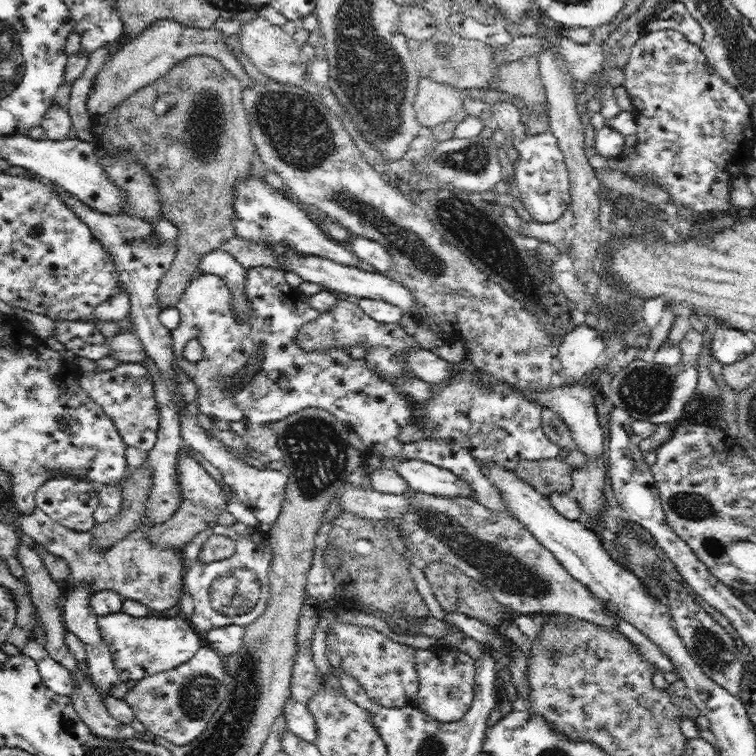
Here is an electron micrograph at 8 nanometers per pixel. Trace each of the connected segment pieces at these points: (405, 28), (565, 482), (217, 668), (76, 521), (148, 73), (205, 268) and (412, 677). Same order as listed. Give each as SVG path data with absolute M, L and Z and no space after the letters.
M403 5L399 10L400 32L408 39L427 40L437 31L437 24L428 9L418 5Z
M564 454L546 460L522 460L515 466L516 476L532 485L547 499L552 492L569 494L573 485L570 465Z
M204 642L188 662L140 679L134 688L128 690L125 700L132 708L135 718L146 727L147 731L155 734L158 741L167 745L182 746L194 741L194 738L198 738L206 730L208 722L227 697L227 679L222 655Z
M56 477L42 483L34 496L36 506L50 518L78 532L91 532L94 526L94 511L99 503L98 485L85 479Z
M158 20L152 22L142 34L130 39L123 44L115 54L110 54L104 61L102 68L93 80L93 87L87 100L87 111L91 120L97 115L102 116L116 108L120 102L124 102L130 94L134 94L138 89L148 86L154 80L168 73L170 68L174 68L178 62L186 60L188 56L198 54L217 58L227 71L248 88L252 86L252 80L226 45L226 37L222 31L216 28L198 29L192 26L184 26L175 20Z
M223 248L213 250L200 260L199 271L217 275L229 286L233 294L233 314L237 315L238 322L250 316L250 303L244 295L248 271L242 268L234 256Z
M330 622L326 632L327 647L336 651L341 657L340 668L357 680L372 700L385 708L403 708L415 706L419 679L415 652L416 648L388 639L374 627L358 624Z

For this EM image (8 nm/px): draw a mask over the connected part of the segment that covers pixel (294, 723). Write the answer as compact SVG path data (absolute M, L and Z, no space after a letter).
M289 697L285 703L282 716L286 718L287 728L290 732L308 743L315 744L317 740L315 719L307 706Z

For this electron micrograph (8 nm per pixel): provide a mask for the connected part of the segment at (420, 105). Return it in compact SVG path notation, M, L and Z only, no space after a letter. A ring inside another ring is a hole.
M422 76L413 109L420 125L430 128L442 126L442 122L459 123L467 117L456 87Z

